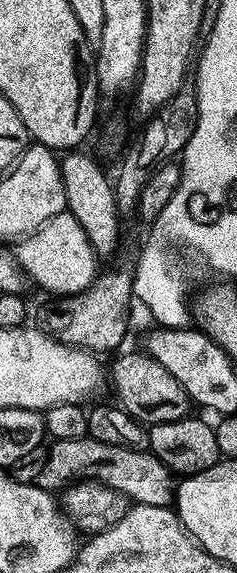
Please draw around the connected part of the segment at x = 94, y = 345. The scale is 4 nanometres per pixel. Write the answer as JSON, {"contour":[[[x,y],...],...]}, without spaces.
{"contour":[[[131,262],[120,263],[116,271],[108,275],[108,279],[97,278],[86,289],[75,295],[52,297],[36,311],[34,326],[36,330],[52,336],[57,343],[66,343],[69,347],[82,347],[86,351],[115,352],[124,334],[128,331],[128,302],[133,302],[132,276],[134,267]]]}

